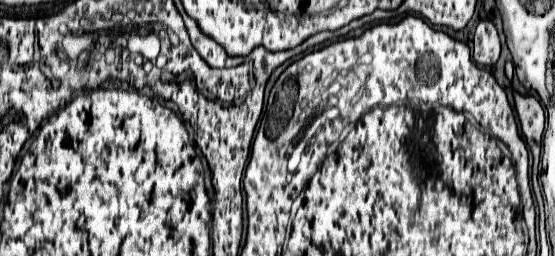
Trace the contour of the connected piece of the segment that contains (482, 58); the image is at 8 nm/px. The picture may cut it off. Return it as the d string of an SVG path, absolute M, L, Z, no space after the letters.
M481 20L473 34L473 60L479 66L493 66L499 59L501 44L493 22Z

